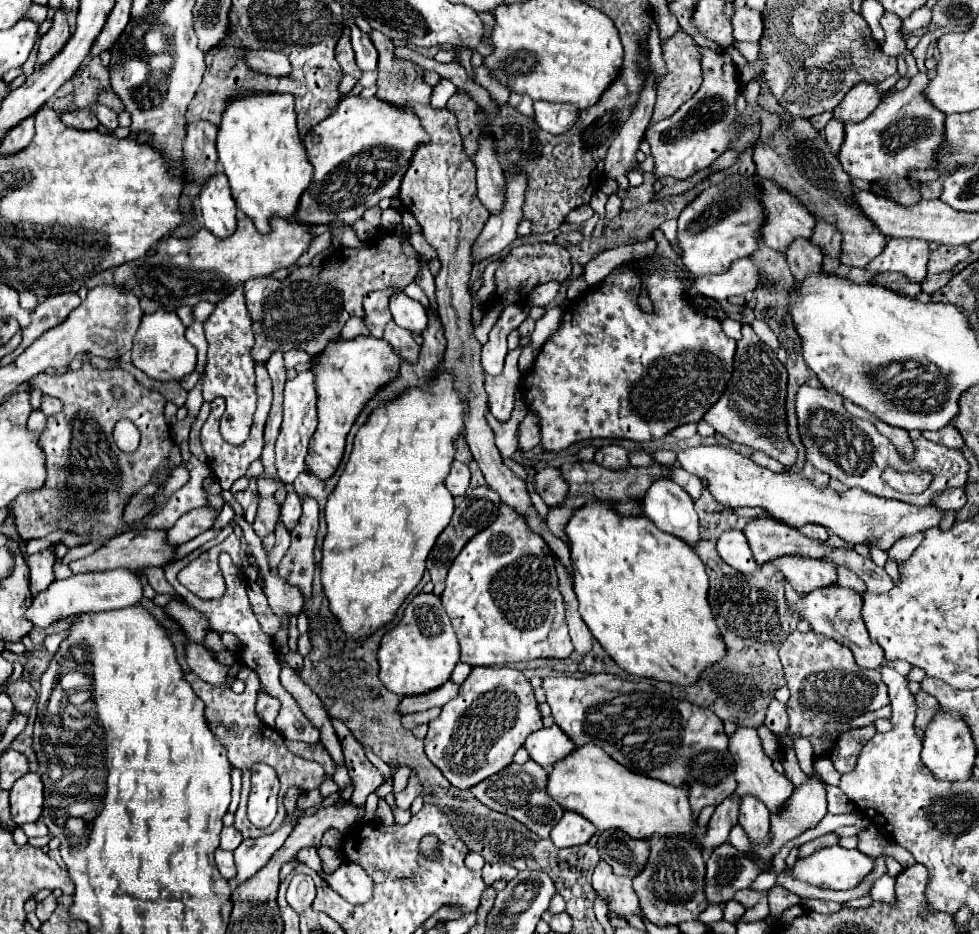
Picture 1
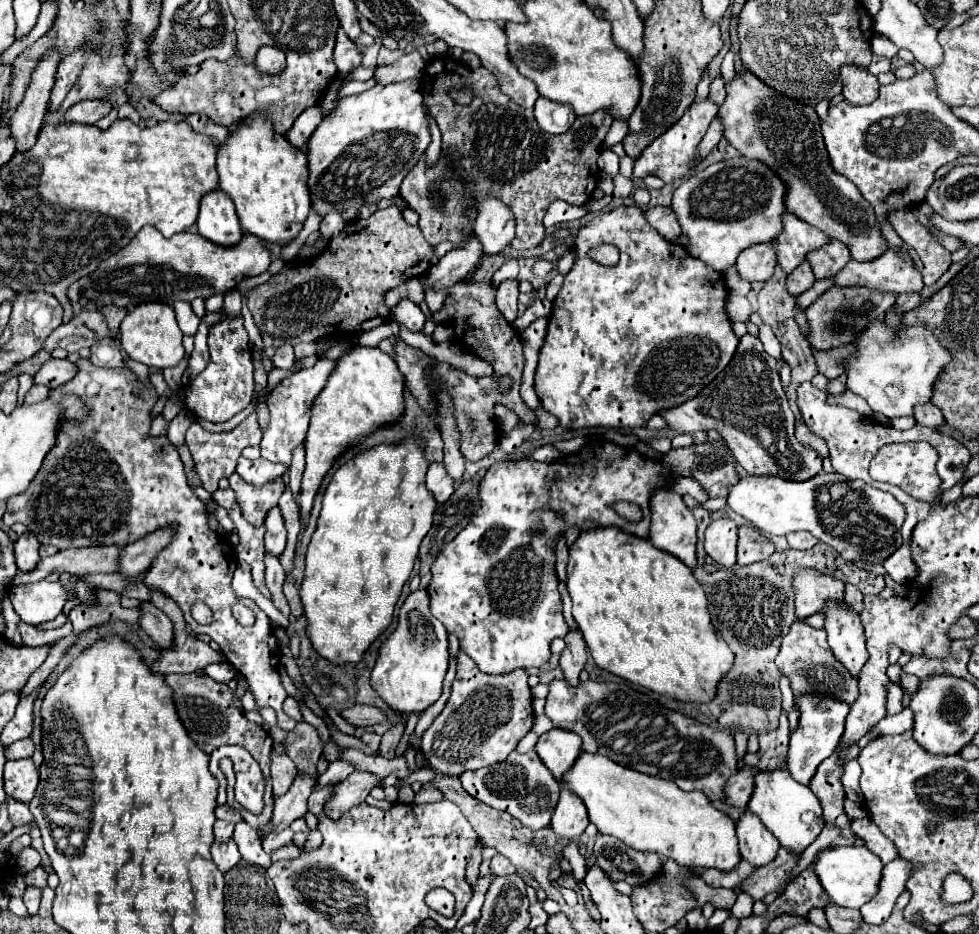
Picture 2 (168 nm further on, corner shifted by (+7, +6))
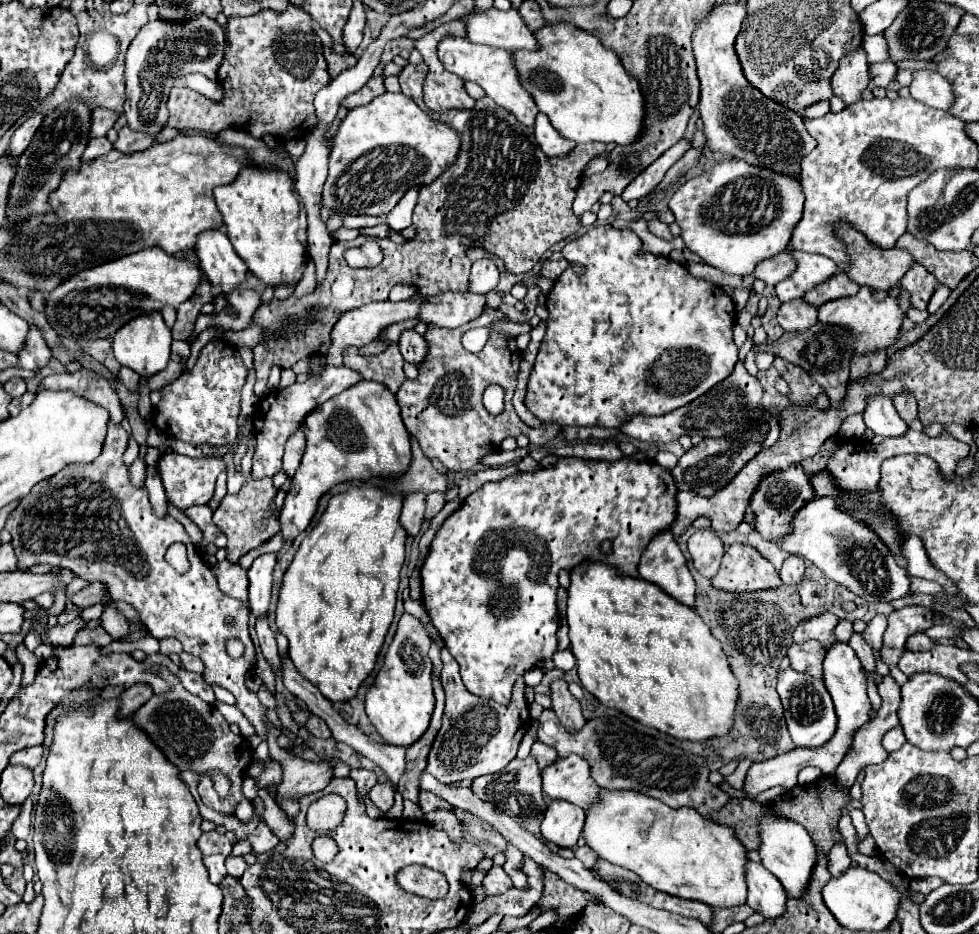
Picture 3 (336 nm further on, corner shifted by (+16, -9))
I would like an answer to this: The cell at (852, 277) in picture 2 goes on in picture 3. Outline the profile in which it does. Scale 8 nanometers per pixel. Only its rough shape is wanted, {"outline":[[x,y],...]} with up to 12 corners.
{"outline":[[898,296],[828,300],[820,322],[858,336],[856,354],[888,348],[906,316]]}

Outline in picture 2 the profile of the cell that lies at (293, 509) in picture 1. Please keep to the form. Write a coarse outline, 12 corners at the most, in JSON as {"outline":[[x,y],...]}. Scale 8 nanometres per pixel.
{"outline":[[279,507],[265,519],[265,553],[285,551],[285,523]]}

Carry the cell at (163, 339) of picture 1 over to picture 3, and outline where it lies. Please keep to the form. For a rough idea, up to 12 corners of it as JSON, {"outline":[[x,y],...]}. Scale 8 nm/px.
{"outline":[[152,312],[112,338],[122,366],[154,376],[168,366],[170,328]]}

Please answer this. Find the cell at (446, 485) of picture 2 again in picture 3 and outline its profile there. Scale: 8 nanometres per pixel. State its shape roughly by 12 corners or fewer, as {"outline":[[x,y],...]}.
{"outline":[[426,494],[404,498],[400,520],[410,536],[420,532]]}

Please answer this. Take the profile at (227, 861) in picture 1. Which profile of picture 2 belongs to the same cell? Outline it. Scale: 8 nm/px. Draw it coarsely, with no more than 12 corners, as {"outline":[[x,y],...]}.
{"outline":[[233,839],[215,841],[211,847],[215,865],[223,873],[241,859]]}

